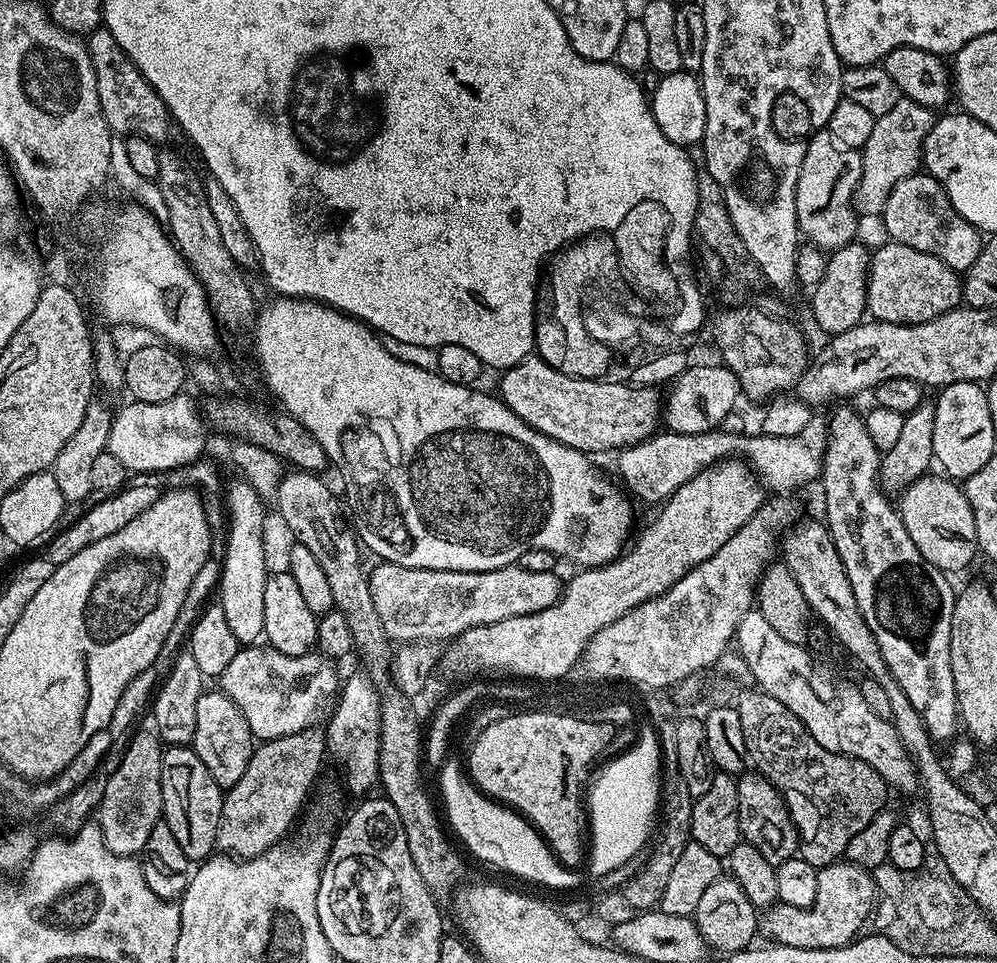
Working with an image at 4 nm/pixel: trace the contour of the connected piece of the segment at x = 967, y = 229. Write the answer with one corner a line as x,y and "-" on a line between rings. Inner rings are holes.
917,170
914,175
902,178
894,186
894,190
890,190
882,213
883,220
889,241
922,250
946,262
946,266
958,273
963,274
970,266
974,266
974,258
978,258
980,253
980,229
956,213
943,186
923,170

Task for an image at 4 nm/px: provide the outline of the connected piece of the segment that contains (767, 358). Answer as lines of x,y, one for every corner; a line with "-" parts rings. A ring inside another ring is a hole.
747,306
747,308
732,308
729,312
724,312
720,317
717,318
716,321
712,324
712,336
716,339
716,348
720,351
719,359
722,361
724,367
729,368
732,373
738,378
738,382
740,383
741,393
745,397
749,396
752,400
764,400
767,401
769,398
767,396
772,396
775,392
780,392
783,388
788,388
788,390
795,389
796,383
800,381
800,375
804,373
805,368
808,367
810,363
810,352
808,356
808,344
804,341
804,336
799,332
798,329
795,328
792,324
783,324
783,319
777,318
775,320
771,320
763,314
760,314
758,310
753,306

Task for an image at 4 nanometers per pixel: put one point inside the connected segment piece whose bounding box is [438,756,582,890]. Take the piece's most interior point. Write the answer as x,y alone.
493,832

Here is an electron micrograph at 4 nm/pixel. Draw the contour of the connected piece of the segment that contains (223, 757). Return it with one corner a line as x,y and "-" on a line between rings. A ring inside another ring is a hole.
205,690
198,698
198,723
194,726
194,738
190,746
198,758
202,758
206,770
210,770
214,782
227,790
236,785
242,774
246,774
246,766
254,751
254,737
244,711
223,690
215,691

